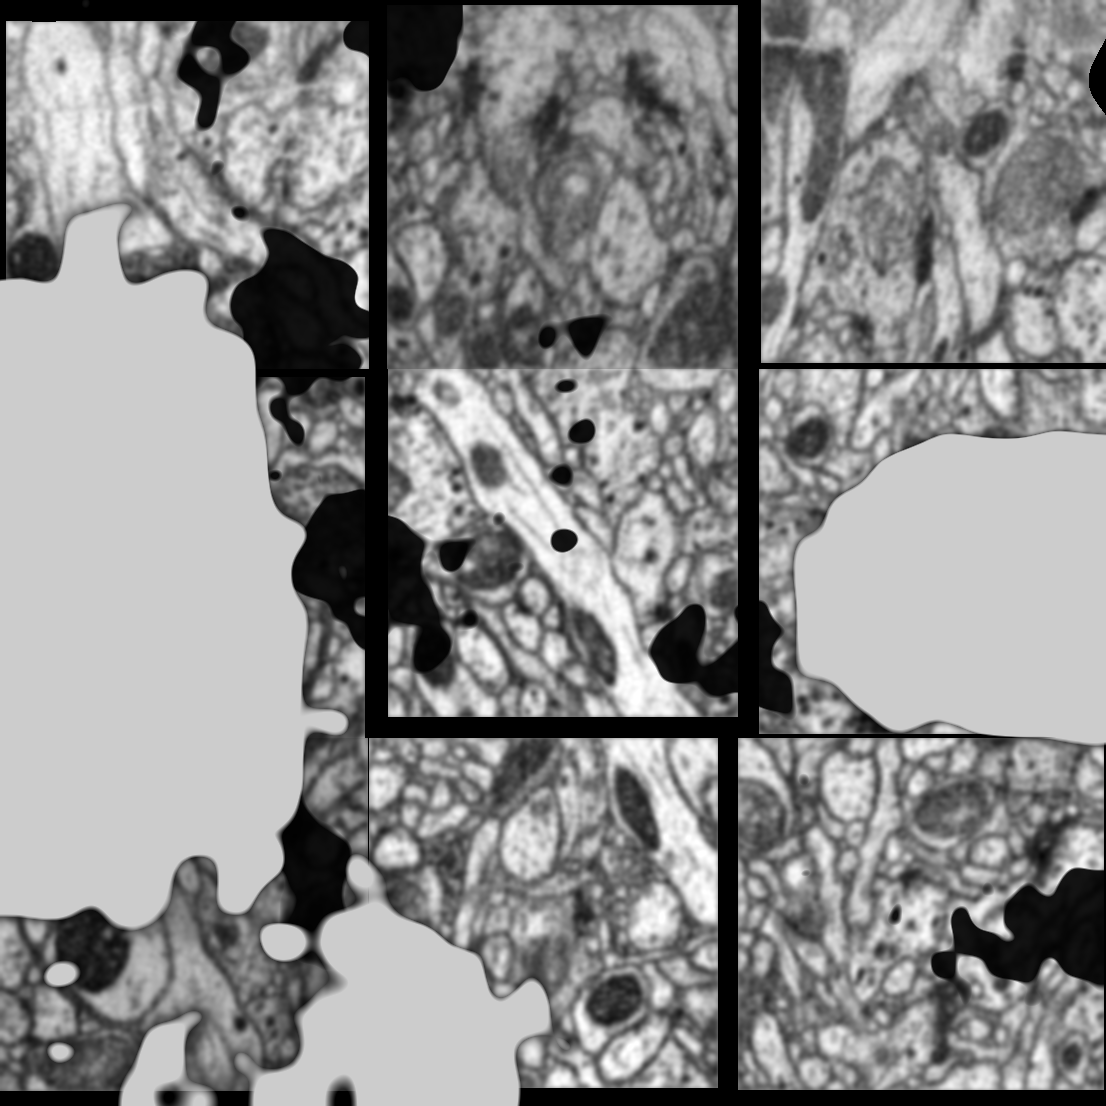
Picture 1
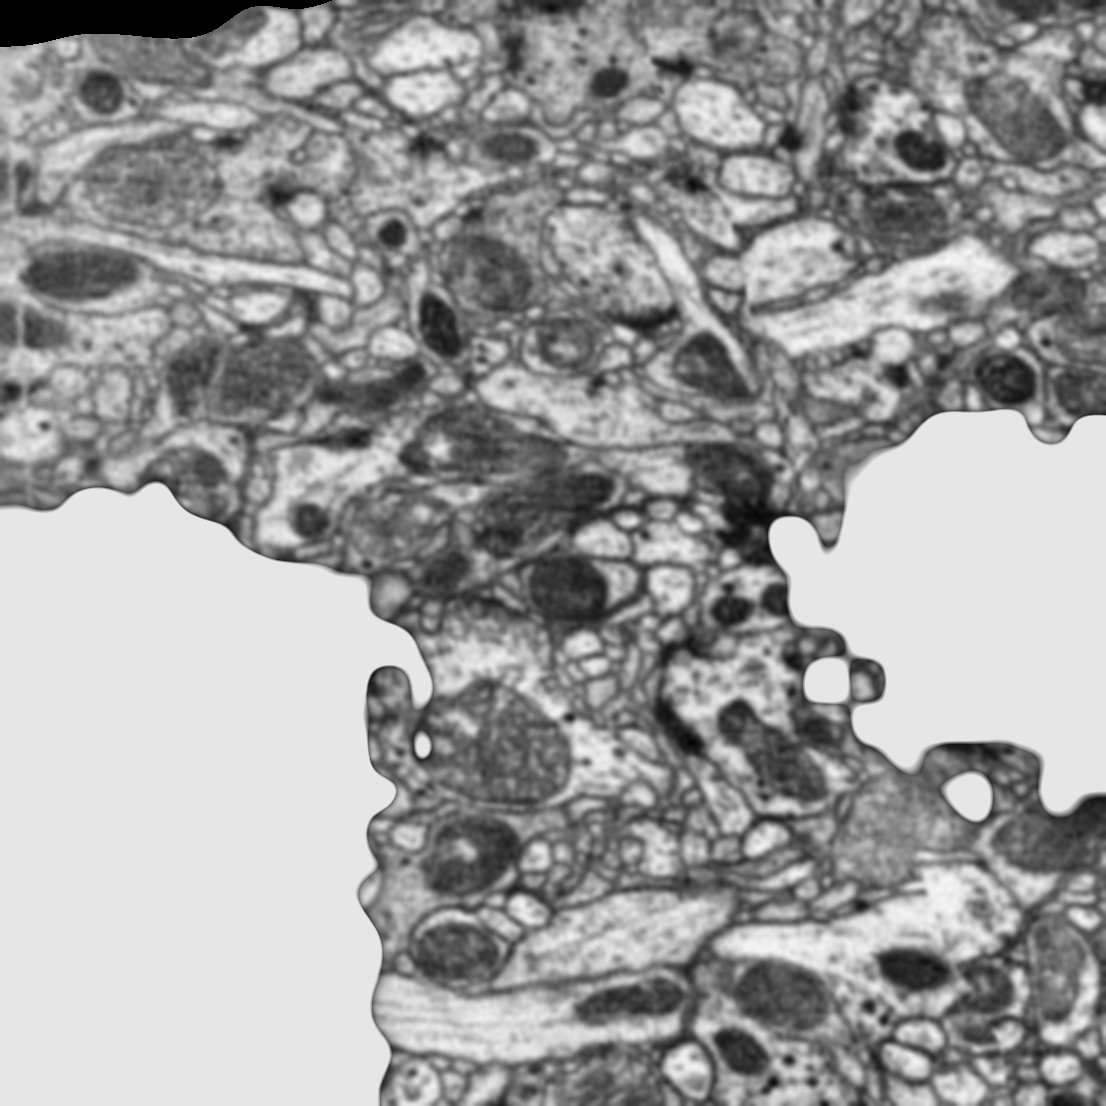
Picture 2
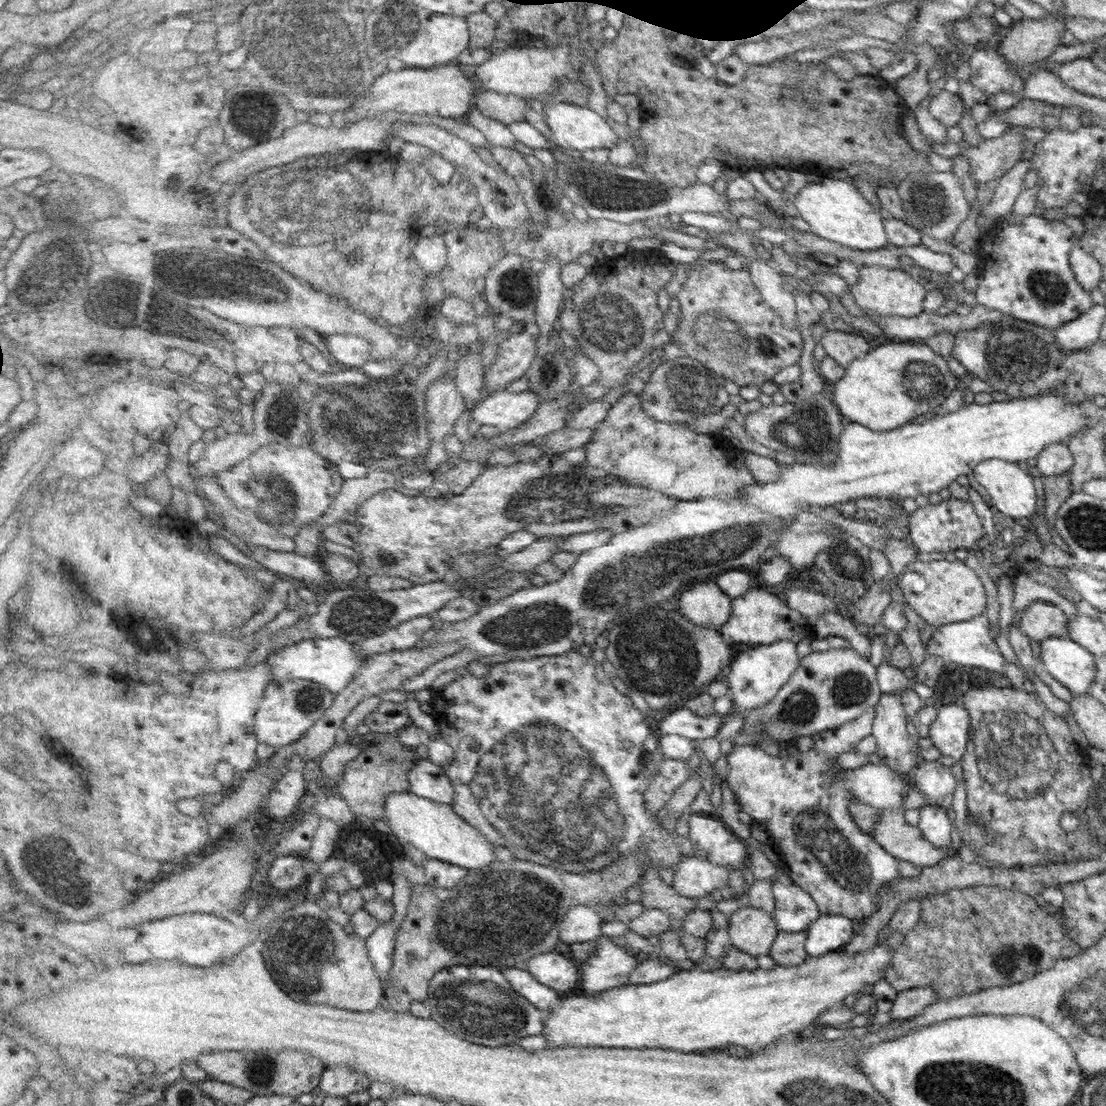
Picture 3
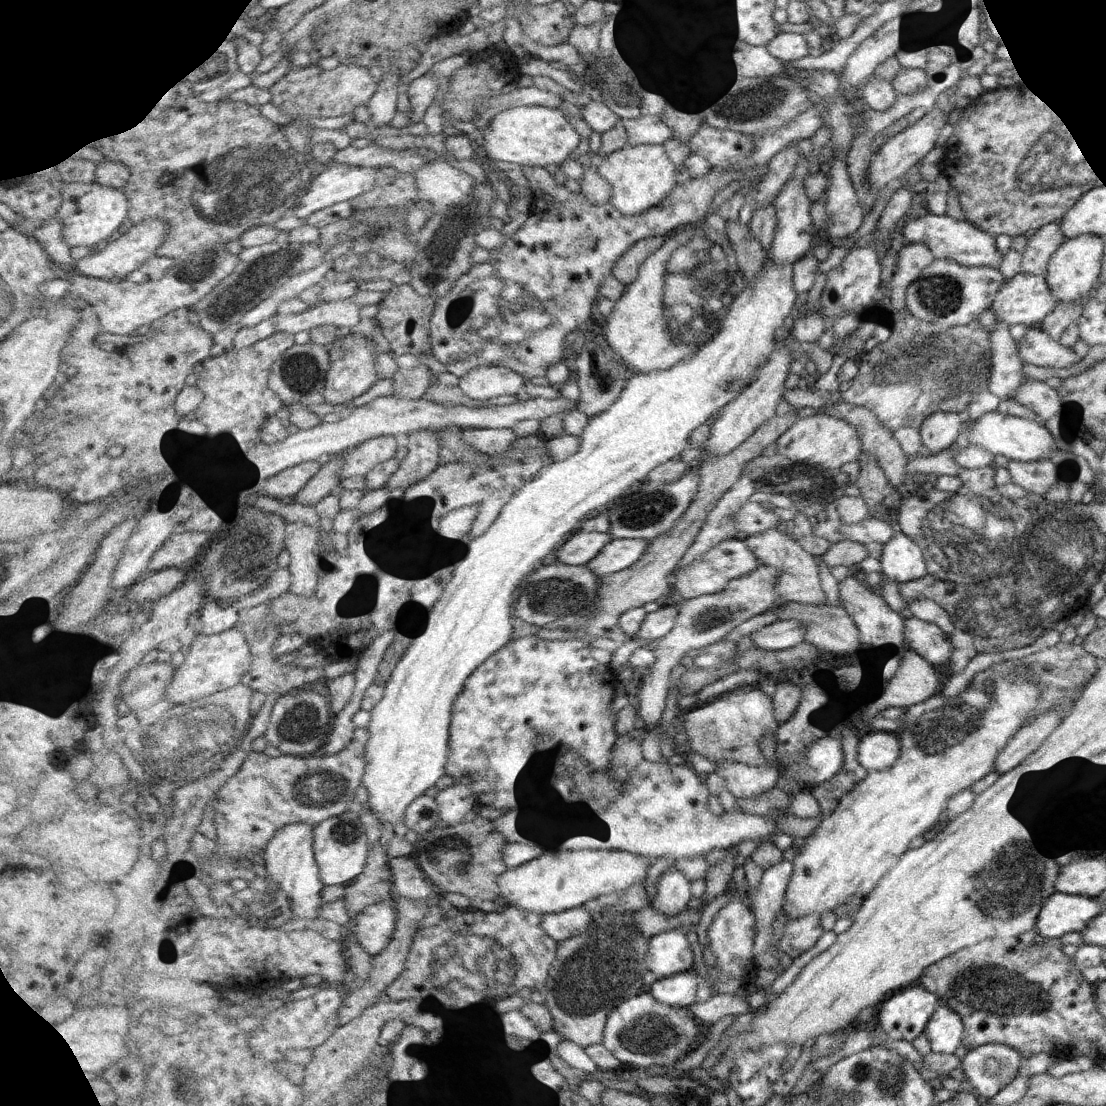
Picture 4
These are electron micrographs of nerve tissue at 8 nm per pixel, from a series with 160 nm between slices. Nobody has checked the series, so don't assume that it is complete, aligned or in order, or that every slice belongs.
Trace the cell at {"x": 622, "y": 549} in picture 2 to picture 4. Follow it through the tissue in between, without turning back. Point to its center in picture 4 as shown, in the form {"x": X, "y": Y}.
{"x": 586, "y": 548}

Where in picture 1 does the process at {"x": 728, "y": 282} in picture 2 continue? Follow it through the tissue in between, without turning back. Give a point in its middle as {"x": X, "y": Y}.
{"x": 775, "y": 742}

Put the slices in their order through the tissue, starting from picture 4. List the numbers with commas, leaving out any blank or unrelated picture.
4, 1, 3, 2

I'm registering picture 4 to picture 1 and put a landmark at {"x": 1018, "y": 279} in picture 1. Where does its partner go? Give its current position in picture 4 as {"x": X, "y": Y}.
{"x": 60, "y": 265}

